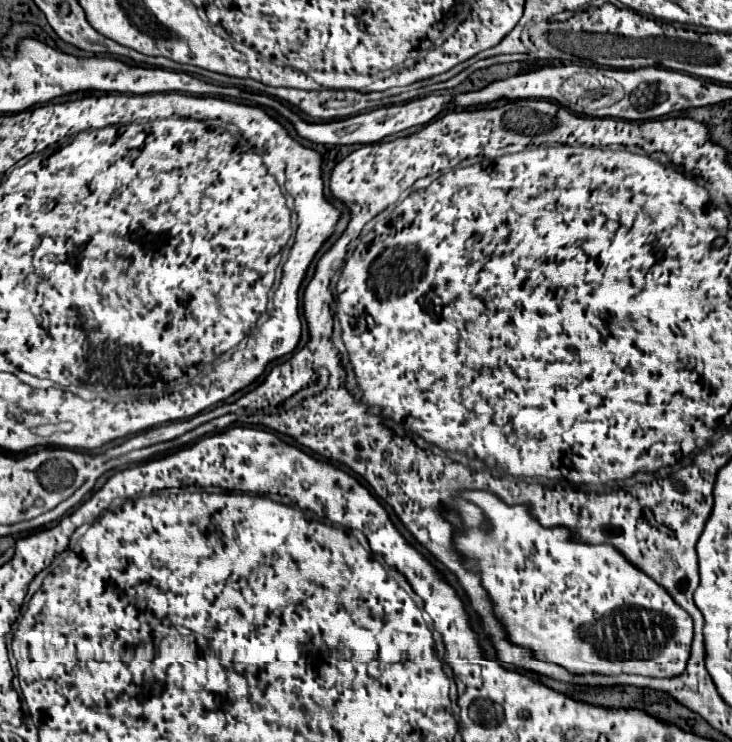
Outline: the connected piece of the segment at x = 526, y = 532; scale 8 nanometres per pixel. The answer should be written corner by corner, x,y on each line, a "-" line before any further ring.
462,491
460,497
464,501
470,501
474,505
478,505
488,521
486,527
474,527
468,529
462,525
462,517
458,513
458,509
454,507
442,507
440,513
442,517
446,517
446,521
450,521
450,525
454,527
454,549
460,553
462,557
462,565
466,565
466,571
472,571
476,575
480,575
480,581
488,593
488,599
492,603
492,613
498,619
498,623
504,627
506,639
518,647
526,647
534,653
536,659
546,661
546,663
556,663
564,669
568,669
574,675
586,675
586,673
602,673
602,675
620,675
620,673
628,673
628,675
646,675
646,677
660,677
660,679
670,679
676,677
684,671
686,661
690,657
690,643
692,643
692,617
666,593
666,589
662,589
654,579
650,579
646,573
642,573
640,569
636,569
634,565
630,565
630,561
626,561
626,557
622,557
622,553
618,553
612,545
586,545
586,543
578,543
572,539
570,529
564,527
542,527
532,515
530,515
530,507
528,505
506,505
502,503
494,493
488,491

